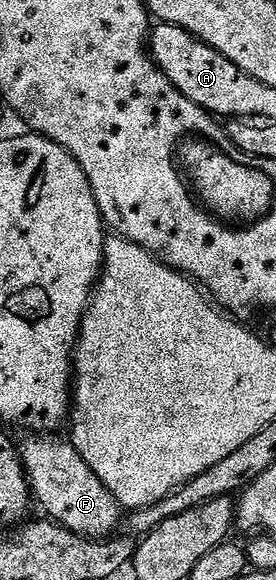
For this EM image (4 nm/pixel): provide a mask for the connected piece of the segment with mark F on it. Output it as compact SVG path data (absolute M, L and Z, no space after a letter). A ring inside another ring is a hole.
M29 435L25 442L20 442L21 463L25 466L25 476L29 479L29 488L34 502L41 504L41 509L48 520L78 533L81 537L105 539L114 532L117 524L122 524L121 504L103 487L99 475L83 463L71 443L65 445L56 441L53 435Z

